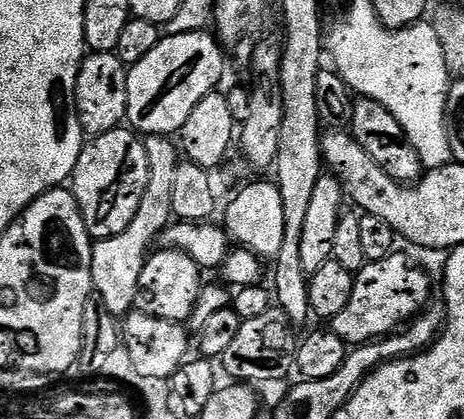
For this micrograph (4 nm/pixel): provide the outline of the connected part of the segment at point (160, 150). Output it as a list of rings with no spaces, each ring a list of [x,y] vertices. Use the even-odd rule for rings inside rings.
[[[150,136],[145,139],[148,152],[148,188],[140,200],[140,208],[136,208],[136,216],[132,216],[132,224],[111,238],[100,238],[94,242],[92,252],[92,280],[94,294],[115,318],[122,320],[135,309],[134,301],[138,295],[140,272],[144,268],[148,255],[155,245],[156,239],[174,218],[172,208],[172,191],[176,177],[176,168],[180,161],[180,150],[174,146],[169,137]]]

